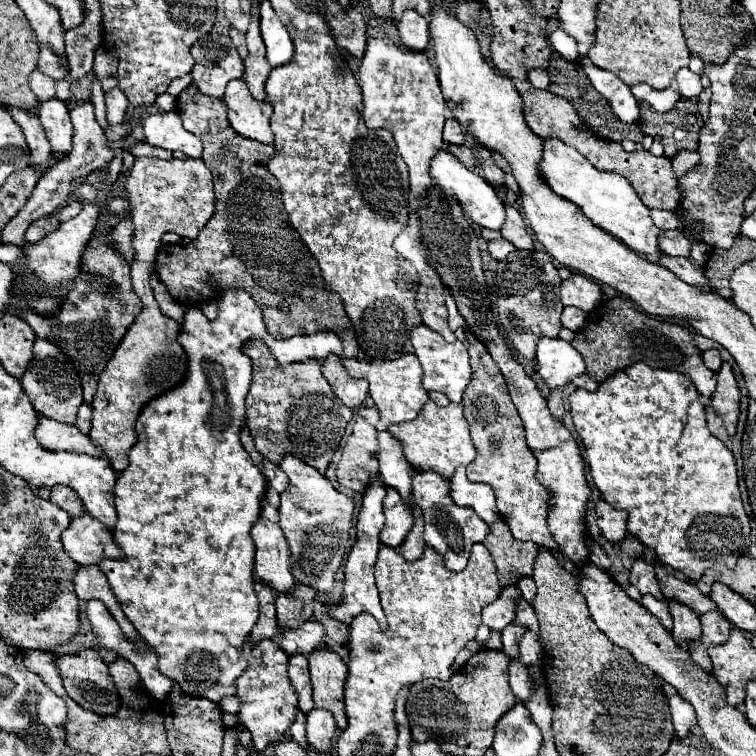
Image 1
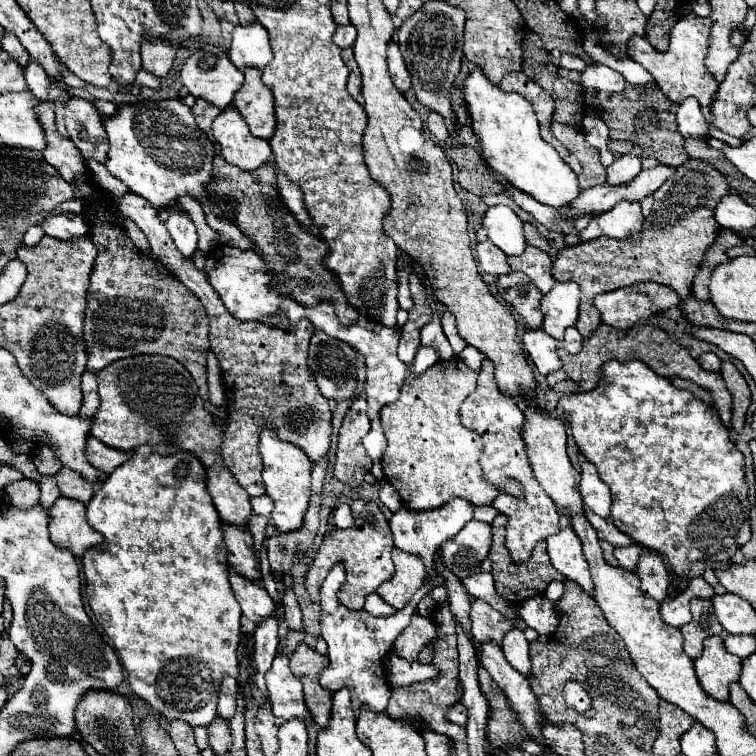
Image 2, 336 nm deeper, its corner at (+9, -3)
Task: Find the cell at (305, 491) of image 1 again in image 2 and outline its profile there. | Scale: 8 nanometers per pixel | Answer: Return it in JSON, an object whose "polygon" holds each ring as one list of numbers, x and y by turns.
{"polygon":[[262,428,260,432,260,454,264,460,262,476,266,494,274,500,274,512,272,512,274,526,278,528,278,532,290,532,294,528,300,528,310,496,310,468,312,468,310,458,302,448,280,440,272,428]]}

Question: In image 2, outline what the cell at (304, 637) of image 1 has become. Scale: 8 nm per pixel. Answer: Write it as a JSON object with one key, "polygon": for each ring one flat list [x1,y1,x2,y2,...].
{"polygon":[[228,568,228,572,230,572,230,586,238,604,242,606,242,614,246,614,256,624,266,616,274,614,274,602,260,582,246,580,238,576,232,568]]}

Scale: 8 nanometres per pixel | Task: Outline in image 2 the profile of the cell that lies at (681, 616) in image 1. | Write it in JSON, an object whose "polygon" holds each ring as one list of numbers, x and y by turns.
{"polygon":[[642,550,638,566,636,566,636,574,642,582,642,592,658,602,662,602,668,596,668,570,664,560,660,558,658,552,652,550]]}

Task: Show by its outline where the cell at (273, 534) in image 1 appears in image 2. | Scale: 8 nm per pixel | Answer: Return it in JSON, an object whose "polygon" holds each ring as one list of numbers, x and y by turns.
{"polygon":[[144,354,122,358,98,372,98,384,102,402,90,432,94,438,124,452,134,450,140,444,148,444,164,456,174,450,192,452,206,468,206,488,222,522,246,528,246,516,250,516,250,496,218,456,224,430,214,424,212,414,204,408,194,378,178,360,170,356]]}

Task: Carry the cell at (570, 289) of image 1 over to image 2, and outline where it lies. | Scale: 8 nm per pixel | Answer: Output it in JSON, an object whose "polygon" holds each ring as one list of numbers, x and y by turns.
{"polygon":[[556,282,552,292,542,298,542,314,544,314,544,332,548,332,554,340,564,338,564,330,574,326,578,320,578,304,580,290,574,282]]}

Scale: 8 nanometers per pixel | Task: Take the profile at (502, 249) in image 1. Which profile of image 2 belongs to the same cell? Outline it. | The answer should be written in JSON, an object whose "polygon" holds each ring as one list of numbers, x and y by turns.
{"polygon":[[484,240,484,242,478,242,476,244,476,256,478,256,478,262,480,262,480,268,488,274,510,274,510,266,506,262,506,254,496,248,490,240]]}

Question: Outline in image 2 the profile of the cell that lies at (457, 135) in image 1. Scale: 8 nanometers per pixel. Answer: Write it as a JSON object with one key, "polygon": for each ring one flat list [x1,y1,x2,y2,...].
{"polygon":[[430,112,430,116,428,116,428,128,430,128,432,136,434,136,438,142,442,142,442,140,448,138,448,126,446,126,444,118,442,118,438,112]]}

